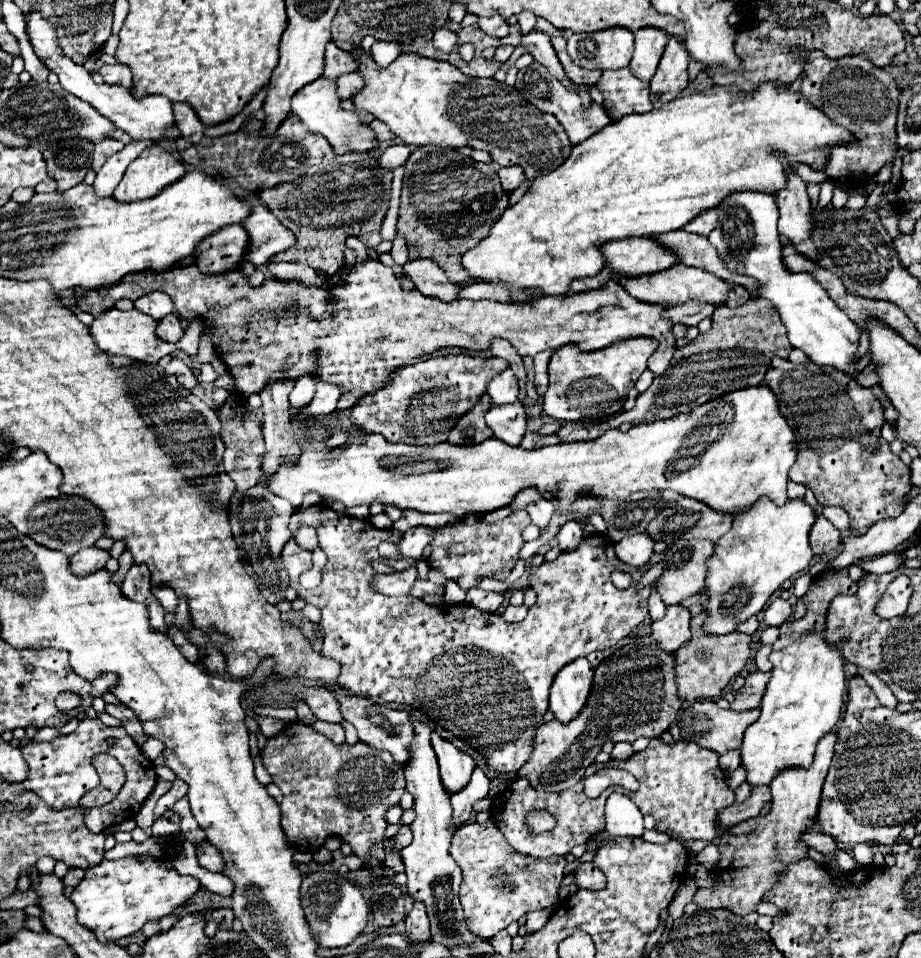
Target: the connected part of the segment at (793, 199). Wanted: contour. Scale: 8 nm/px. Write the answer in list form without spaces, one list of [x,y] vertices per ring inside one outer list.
[[[789,172],[789,184],[775,194],[775,202],[779,208],[779,234],[789,238],[797,254],[807,256],[809,260],[819,260],[819,250],[811,242],[813,218],[809,216],[811,202],[807,184],[795,172]]]

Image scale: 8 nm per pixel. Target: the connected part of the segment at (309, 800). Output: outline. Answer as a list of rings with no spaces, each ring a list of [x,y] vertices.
[[[293,722],[283,732],[267,738],[261,758],[273,776],[273,784],[283,792],[281,828],[291,846],[311,852],[321,848],[329,836],[339,836],[353,848],[353,854],[373,864],[373,870],[387,874],[385,866],[369,858],[369,848],[383,838],[387,808],[397,804],[405,792],[403,768],[395,764],[389,752],[351,758],[349,744],[337,746],[311,726]]]

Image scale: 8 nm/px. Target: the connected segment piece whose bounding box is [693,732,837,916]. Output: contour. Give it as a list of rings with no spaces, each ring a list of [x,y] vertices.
[[[831,732],[819,744],[815,752],[815,760],[811,768],[791,768],[787,772],[779,772],[779,776],[771,782],[773,806],[771,812],[759,818],[751,818],[733,826],[729,832],[721,834],[719,842],[719,862],[715,868],[715,886],[697,890],[693,902],[703,910],[727,908],[733,914],[747,916],[755,912],[755,904],[763,902],[765,894],[779,882],[779,874],[787,870],[789,864],[807,858],[807,844],[801,842],[801,834],[805,834],[817,818],[821,804],[823,782],[833,758],[833,746],[837,736]]]

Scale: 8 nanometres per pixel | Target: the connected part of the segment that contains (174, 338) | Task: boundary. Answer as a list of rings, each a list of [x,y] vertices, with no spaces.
[[[167,314],[165,318],[159,320],[155,334],[157,334],[161,340],[167,340],[167,342],[179,342],[181,336],[183,336],[181,320],[179,320],[175,314]]]

